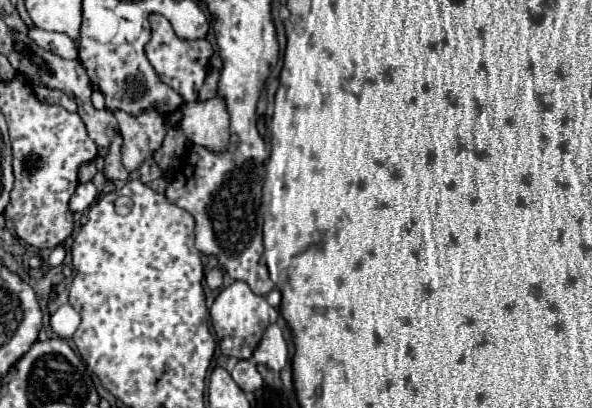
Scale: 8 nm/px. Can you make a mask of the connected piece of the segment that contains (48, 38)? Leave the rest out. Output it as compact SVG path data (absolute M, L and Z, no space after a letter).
M28 28L28 36L44 50L64 58L64 60L76 60L78 58L78 50L74 46L74 42L66 36L66 34L60 34L60 32L46 32L42 28Z

